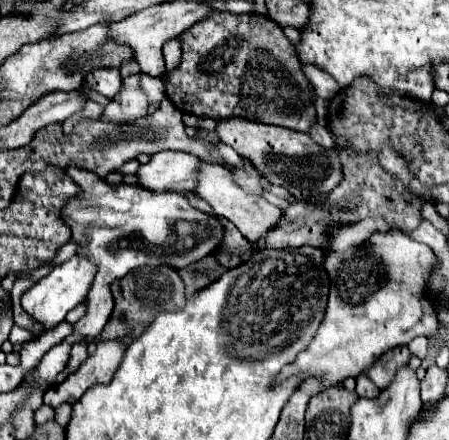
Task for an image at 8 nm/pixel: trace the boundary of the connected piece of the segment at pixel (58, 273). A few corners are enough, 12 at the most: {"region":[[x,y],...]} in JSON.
{"region":[[77,253],[21,297],[53,329],[87,297],[95,263]]}

